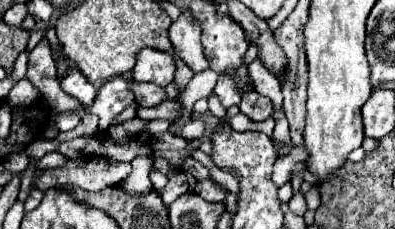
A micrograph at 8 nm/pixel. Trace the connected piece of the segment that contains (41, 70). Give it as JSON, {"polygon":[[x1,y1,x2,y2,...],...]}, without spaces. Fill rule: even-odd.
{"polygon":[[42,38,40,44,30,52,26,78,42,92,42,96,46,96,46,100,54,112,68,112,68,110,82,108,82,104,76,98,68,96,60,88,58,74,56,74,56,62,50,54,50,46,48,46,46,38]]}

